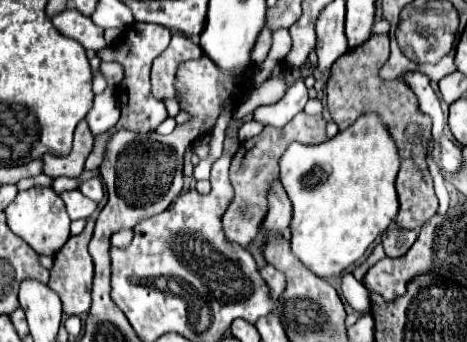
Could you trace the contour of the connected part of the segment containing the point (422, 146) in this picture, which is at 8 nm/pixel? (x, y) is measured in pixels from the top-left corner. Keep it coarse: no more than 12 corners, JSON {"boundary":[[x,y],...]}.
{"boundary":[[388,35],[332,65],[326,107],[342,129],[376,113],[398,145],[396,225],[438,207],[426,165],[432,121],[402,81],[382,81]]}

